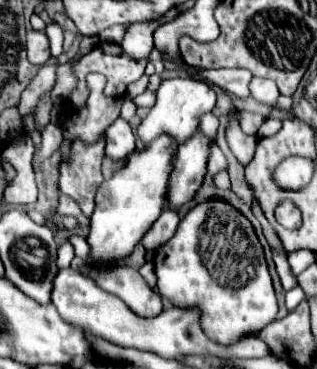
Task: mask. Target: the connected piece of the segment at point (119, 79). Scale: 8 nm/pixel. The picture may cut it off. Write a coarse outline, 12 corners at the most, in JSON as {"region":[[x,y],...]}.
{"region":[[99,42],[75,66],[73,110],[89,96],[87,74],[107,78],[105,94],[123,96],[143,76],[147,60],[133,60],[119,46]]}

